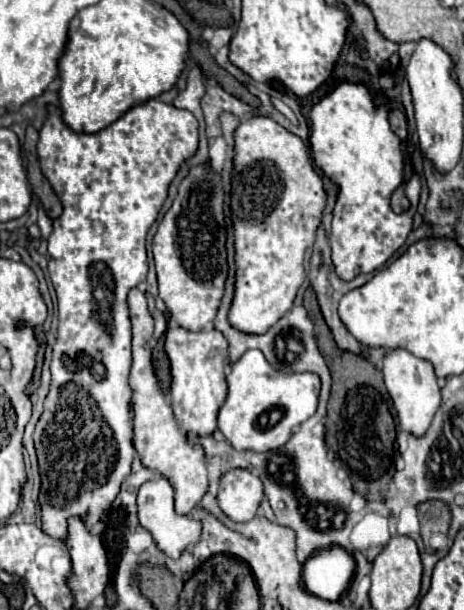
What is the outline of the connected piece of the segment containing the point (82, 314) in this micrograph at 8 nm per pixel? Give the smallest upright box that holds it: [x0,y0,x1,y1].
[34,98,198,540]

